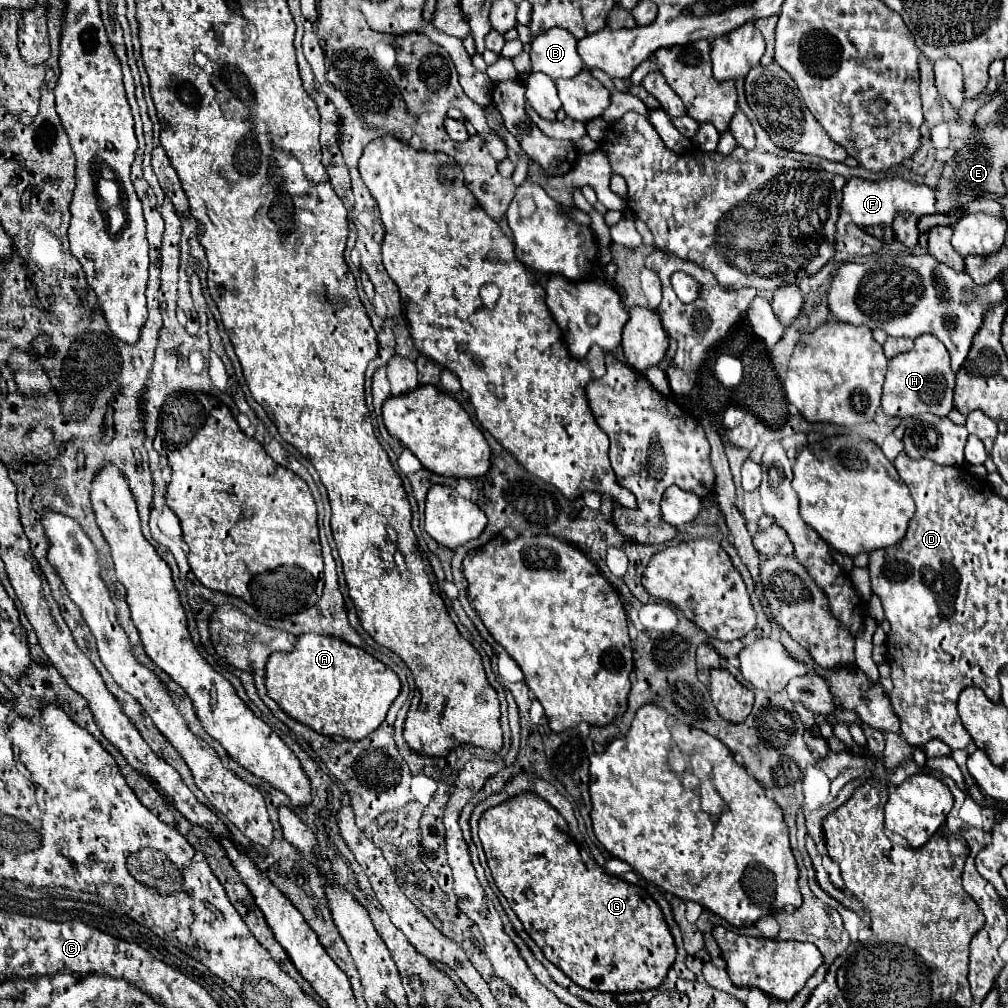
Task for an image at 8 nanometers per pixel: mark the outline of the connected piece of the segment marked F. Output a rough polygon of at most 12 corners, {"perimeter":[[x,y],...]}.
{"perimeter":[[903,177],[843,187],[841,209],[857,225],[891,225],[897,207],[935,213],[927,185]]}

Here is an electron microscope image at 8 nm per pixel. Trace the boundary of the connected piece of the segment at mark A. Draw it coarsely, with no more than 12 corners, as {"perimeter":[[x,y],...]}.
{"perimeter":[[303,633],[265,665],[269,697],[321,735],[363,739],[397,673]]}

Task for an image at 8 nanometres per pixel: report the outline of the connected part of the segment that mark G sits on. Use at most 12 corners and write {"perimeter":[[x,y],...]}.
{"perimeter":[[531,791],[487,809],[499,891],[589,991],[659,987],[673,935]]}

